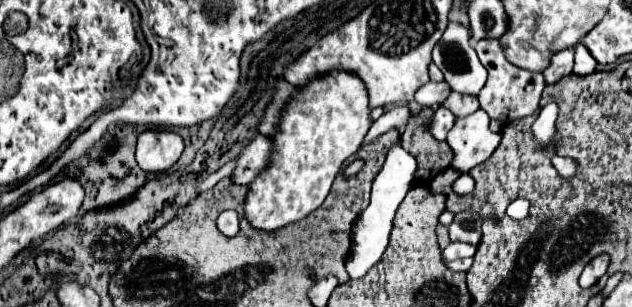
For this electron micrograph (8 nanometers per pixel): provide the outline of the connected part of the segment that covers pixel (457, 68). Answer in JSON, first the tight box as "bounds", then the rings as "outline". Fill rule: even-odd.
{"bounds":[433,22,487,94],"outline":[[[449,22],[433,50],[433,62],[441,68],[451,90],[461,94],[479,94],[487,80],[487,70],[481,66],[469,40],[469,28]]]}

